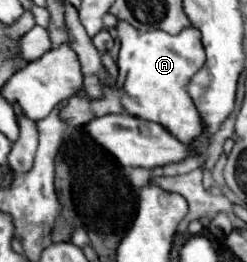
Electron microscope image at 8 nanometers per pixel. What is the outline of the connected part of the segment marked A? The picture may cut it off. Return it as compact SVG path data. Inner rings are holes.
M119 21L117 33L121 41L119 57L129 57L127 75L121 87L121 105L125 111L129 115L165 125L165 129L169 129L175 137L181 137L181 141L197 137L197 133L201 133L201 117L197 117L197 109L193 101L189 101L185 85L205 63L201 33L197 33L195 27L185 27L179 35L169 35L161 29L139 31L127 21Z

